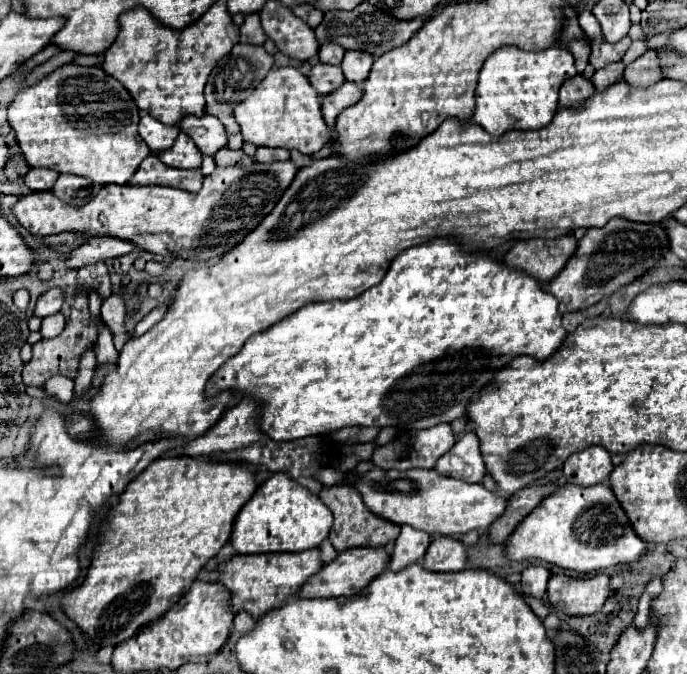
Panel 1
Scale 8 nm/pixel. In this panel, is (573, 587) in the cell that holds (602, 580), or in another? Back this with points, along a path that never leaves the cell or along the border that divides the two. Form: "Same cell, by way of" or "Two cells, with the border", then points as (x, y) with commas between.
Same cell, by way of (587, 585)

